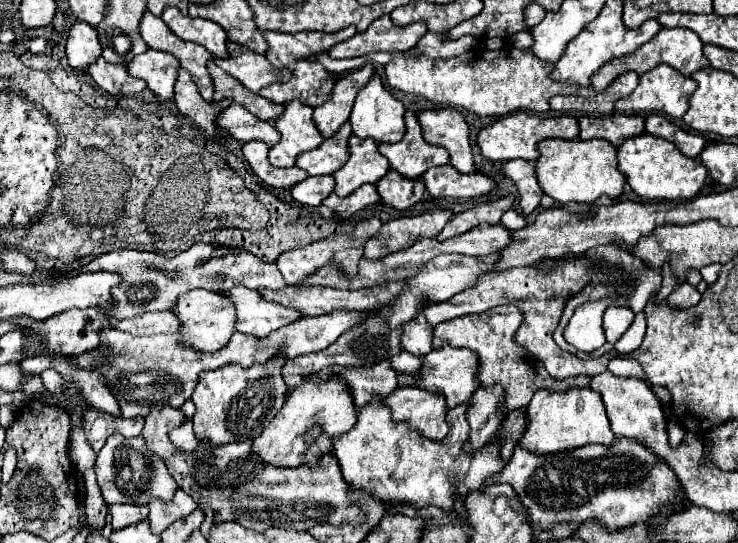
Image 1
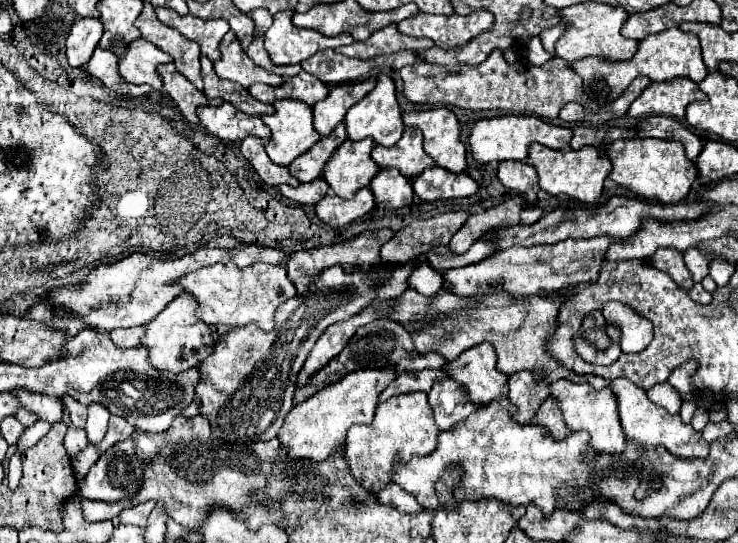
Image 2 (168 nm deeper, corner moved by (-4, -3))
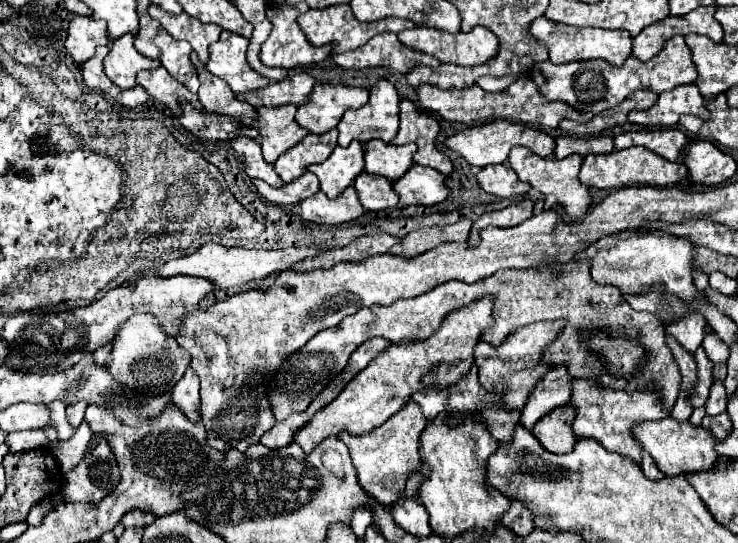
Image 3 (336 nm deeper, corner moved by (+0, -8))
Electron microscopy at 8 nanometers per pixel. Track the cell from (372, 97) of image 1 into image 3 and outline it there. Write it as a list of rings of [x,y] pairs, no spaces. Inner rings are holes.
[[[380,80],[370,88],[370,100],[358,110],[350,110],[338,124],[338,144],[348,146],[352,140],[384,140],[390,142],[400,128],[400,96],[388,80]]]

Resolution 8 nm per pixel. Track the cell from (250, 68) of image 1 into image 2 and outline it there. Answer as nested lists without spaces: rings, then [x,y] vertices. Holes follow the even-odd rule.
[[[228,31],[228,35],[222,39],[222,59],[214,63],[214,71],[222,79],[230,79],[240,83],[242,87],[250,87],[252,83],[264,83],[278,87],[284,83],[280,75],[266,73],[262,67],[258,67],[240,47],[238,39]]]

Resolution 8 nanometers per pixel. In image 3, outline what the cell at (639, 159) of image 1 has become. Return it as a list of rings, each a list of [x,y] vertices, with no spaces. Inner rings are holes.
[[[634,146],[626,150],[616,150],[610,154],[590,154],[584,158],[578,180],[588,186],[588,188],[598,188],[598,190],[616,190],[616,188],[626,188],[626,186],[656,186],[656,188],[666,188],[666,186],[676,186],[678,182],[686,180],[688,168],[682,162],[668,162],[662,160],[662,156]]]

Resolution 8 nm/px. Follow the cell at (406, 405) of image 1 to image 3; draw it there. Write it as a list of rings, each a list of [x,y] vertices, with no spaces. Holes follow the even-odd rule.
[[[416,402],[406,404],[402,412],[398,412],[394,418],[386,420],[382,426],[374,428],[366,436],[352,436],[348,432],[338,434],[338,438],[348,446],[352,464],[358,472],[360,486],[370,492],[374,500],[378,500],[384,506],[394,504],[398,498],[404,496],[406,478],[420,468],[420,454],[418,454],[418,440],[422,430],[426,428],[426,418]]]

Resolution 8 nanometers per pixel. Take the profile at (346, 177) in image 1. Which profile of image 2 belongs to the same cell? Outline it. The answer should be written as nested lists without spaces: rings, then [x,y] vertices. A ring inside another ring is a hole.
[[[346,139],[324,167],[324,179],[330,189],[342,197],[352,199],[360,187],[368,187],[380,167],[370,157],[374,147],[372,139],[352,141]]]

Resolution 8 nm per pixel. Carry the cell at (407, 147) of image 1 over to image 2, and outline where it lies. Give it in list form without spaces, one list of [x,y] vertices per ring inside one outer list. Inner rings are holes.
[[[406,127],[402,139],[394,147],[390,147],[390,149],[374,147],[372,159],[382,169],[396,167],[408,179],[418,177],[424,169],[436,167],[434,159],[430,159],[430,155],[426,155],[426,151],[422,149],[422,131],[418,131],[414,127]]]

